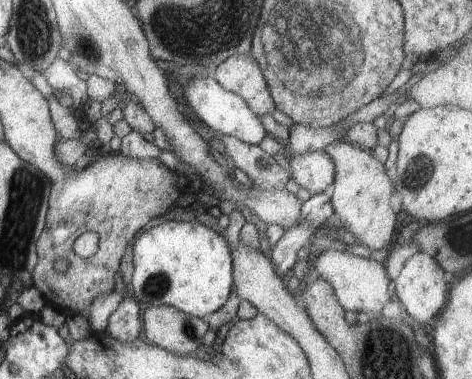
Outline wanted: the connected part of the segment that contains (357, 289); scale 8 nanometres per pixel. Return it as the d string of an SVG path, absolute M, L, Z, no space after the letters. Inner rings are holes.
M341 249L321 250L316 255L312 267L332 285L339 305L344 311L377 313L389 301L387 286L390 281L385 277L385 268L383 264L371 258L354 256Z

